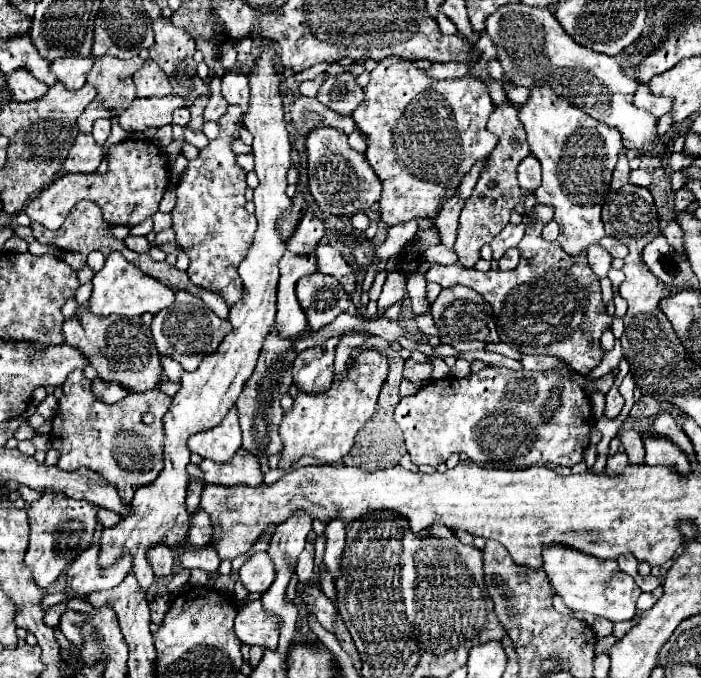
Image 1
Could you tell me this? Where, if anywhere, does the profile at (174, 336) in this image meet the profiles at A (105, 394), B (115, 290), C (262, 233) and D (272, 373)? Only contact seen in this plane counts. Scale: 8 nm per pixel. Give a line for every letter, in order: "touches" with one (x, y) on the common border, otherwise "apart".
A: apart
B: touches (167, 306)
C: touches (215, 350)
D: apart

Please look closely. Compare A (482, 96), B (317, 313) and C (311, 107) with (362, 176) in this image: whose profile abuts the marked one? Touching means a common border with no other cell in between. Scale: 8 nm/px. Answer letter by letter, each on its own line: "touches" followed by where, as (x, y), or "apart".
A: touches (375, 175)
B: apart
C: touches (328, 127)

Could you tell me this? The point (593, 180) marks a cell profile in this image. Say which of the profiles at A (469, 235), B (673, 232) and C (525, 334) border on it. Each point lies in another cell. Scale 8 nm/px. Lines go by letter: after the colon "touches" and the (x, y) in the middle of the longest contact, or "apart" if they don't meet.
A: touches (524, 130)
B: apart
C: touches (567, 252)

